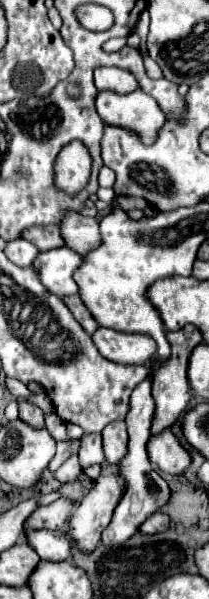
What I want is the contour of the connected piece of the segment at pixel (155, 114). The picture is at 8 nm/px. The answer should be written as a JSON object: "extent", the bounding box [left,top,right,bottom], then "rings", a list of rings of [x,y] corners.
{"extent":[97,90,165,146],"rings":[[[141,90],[125,96],[115,92],[99,92],[97,114],[107,126],[121,126],[135,132],[145,146],[155,142],[157,132],[165,122],[165,112],[161,106]]]}

